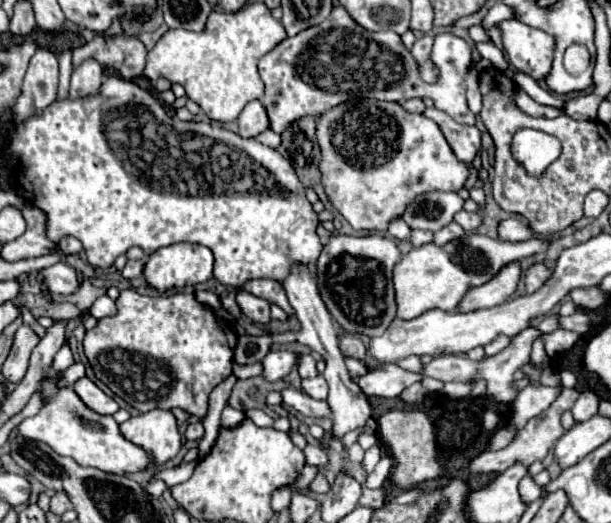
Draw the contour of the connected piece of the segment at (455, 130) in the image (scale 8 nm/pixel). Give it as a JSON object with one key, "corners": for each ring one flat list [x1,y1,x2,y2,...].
{"corners":[[427,108,423,114,439,124,439,128,443,130,453,154,469,166,471,174,469,174,469,180,465,182,465,188,467,190,473,188,475,182,477,182,477,170,473,166,473,160,475,160,475,154,477,154,477,146,481,146,479,130,475,126,465,126,465,124,455,122,449,114,445,114,437,108]]}

